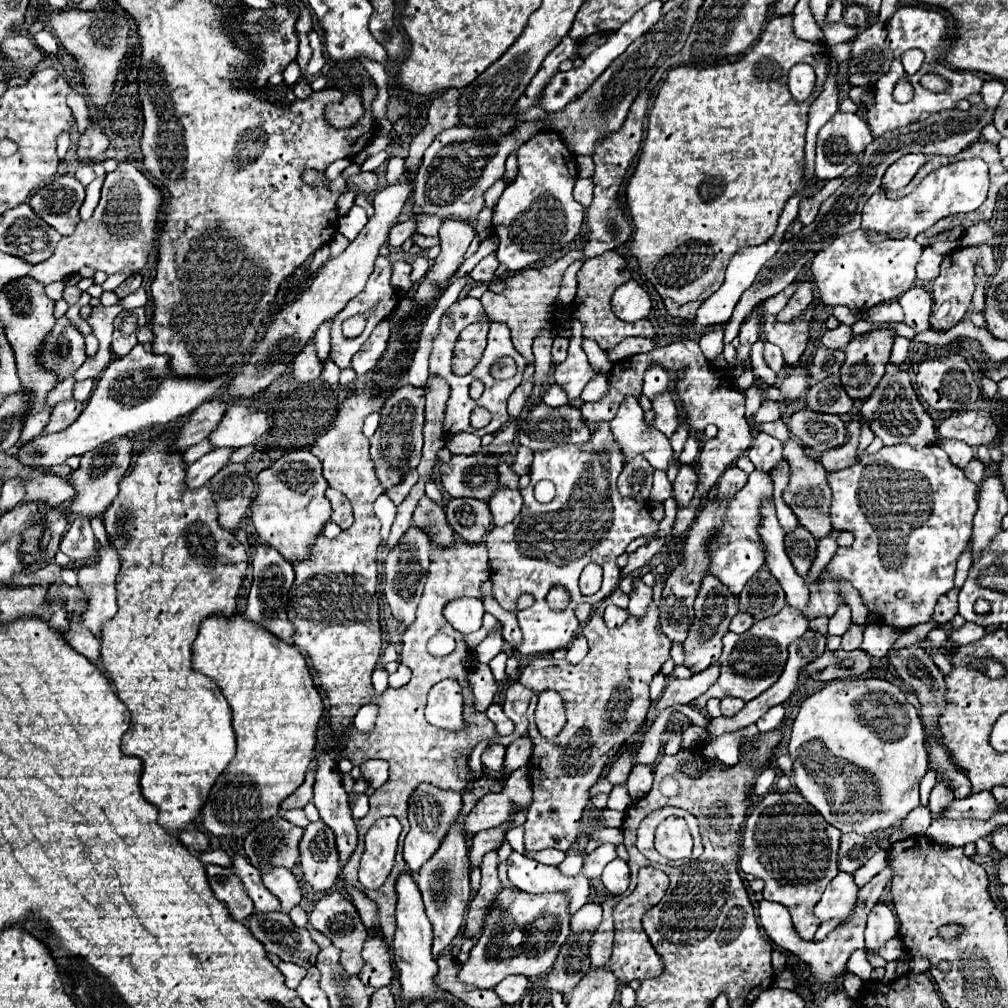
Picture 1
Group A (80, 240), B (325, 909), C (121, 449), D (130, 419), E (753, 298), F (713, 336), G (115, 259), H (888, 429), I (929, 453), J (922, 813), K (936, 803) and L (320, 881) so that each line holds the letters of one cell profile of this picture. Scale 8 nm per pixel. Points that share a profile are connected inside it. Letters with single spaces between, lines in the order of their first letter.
A G
B
C
D
E
F
H
I
J
K
L

